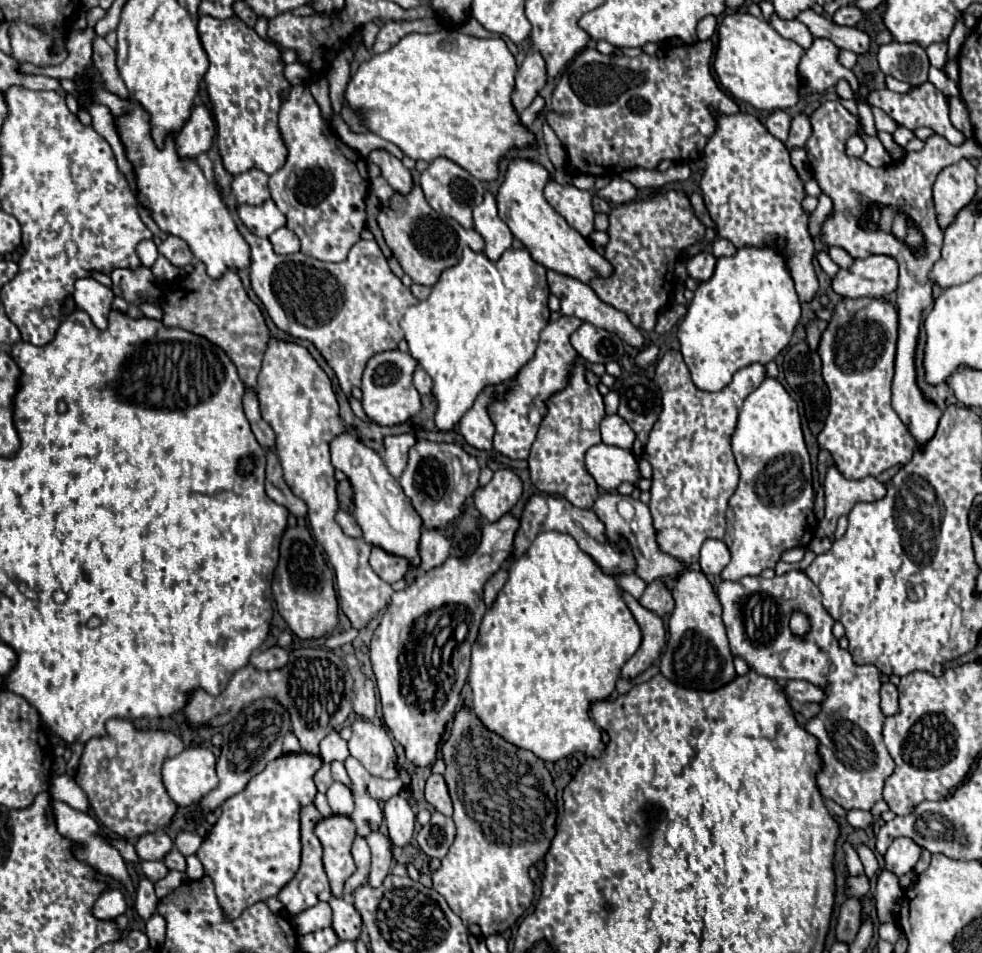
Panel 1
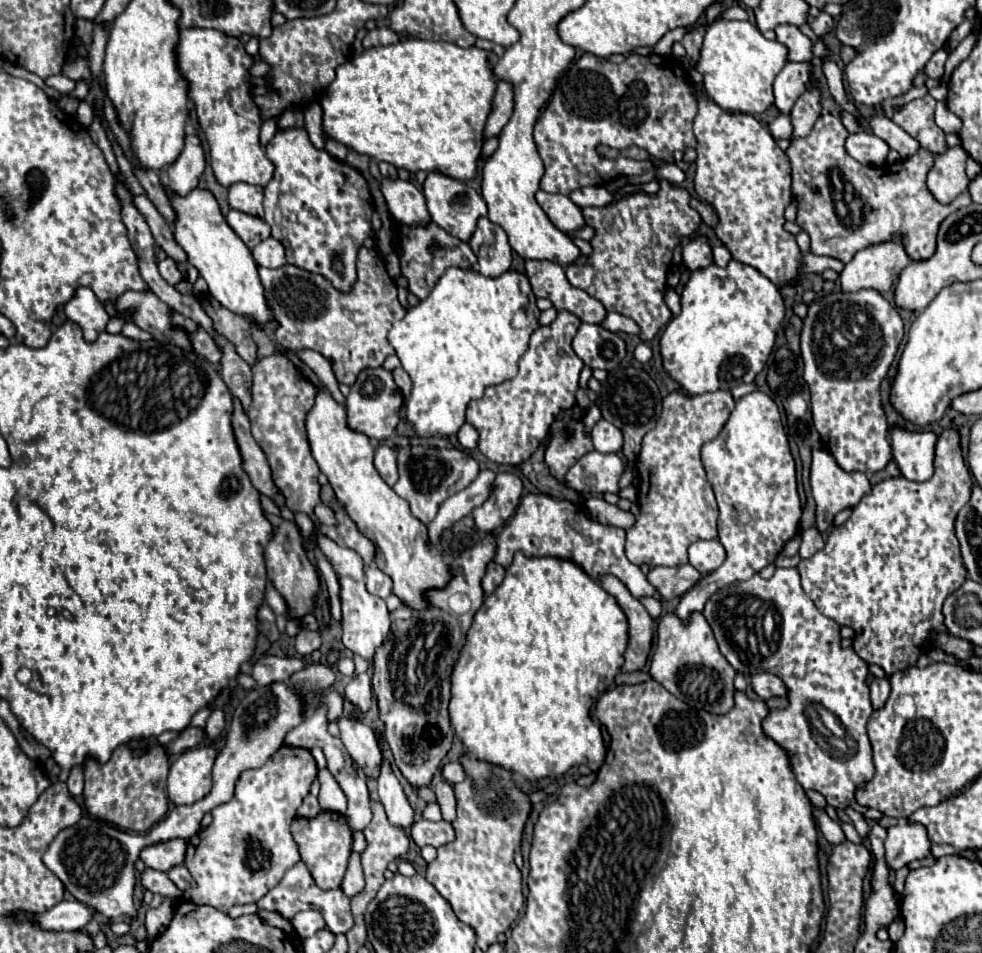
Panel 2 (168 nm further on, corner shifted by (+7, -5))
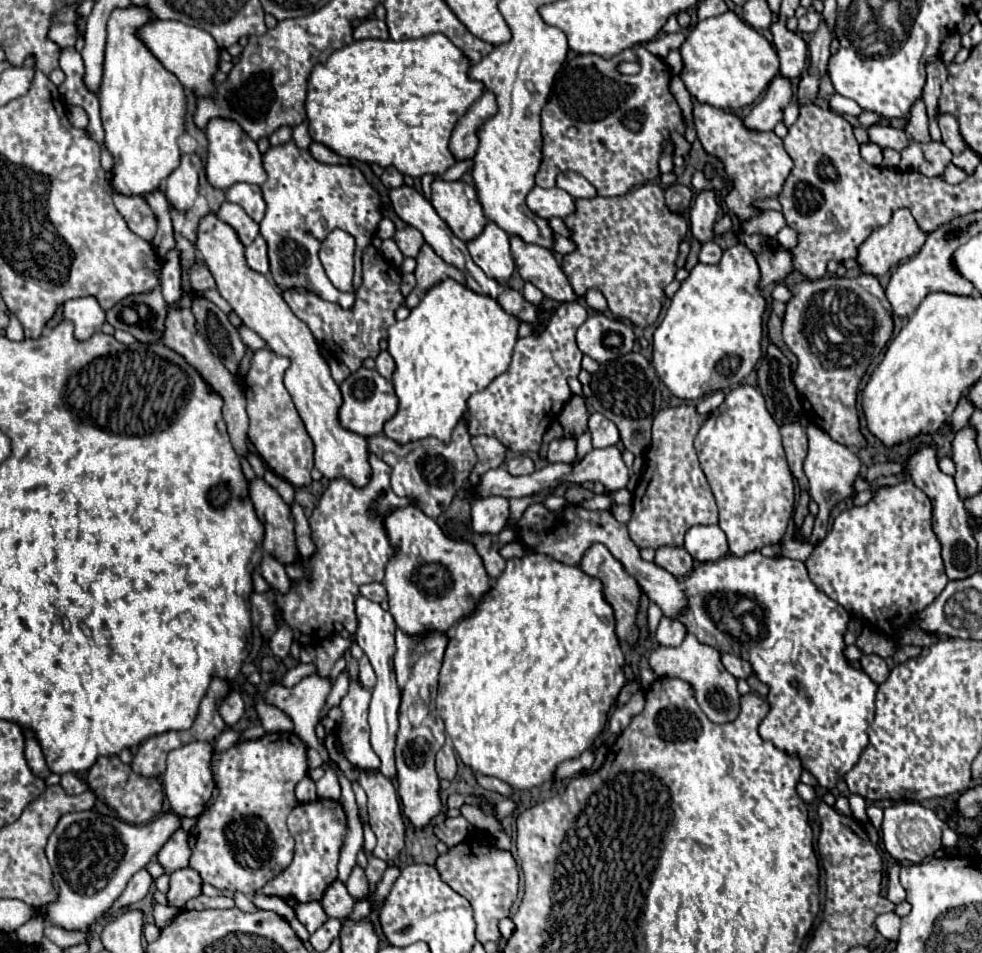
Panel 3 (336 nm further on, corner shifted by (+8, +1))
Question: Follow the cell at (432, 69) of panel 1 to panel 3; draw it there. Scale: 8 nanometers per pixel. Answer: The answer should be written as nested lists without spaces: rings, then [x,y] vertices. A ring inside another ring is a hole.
[[[442,33],[404,41],[354,41],[352,45],[334,51],[324,65],[316,65],[308,79],[306,115],[310,121],[310,137],[342,157],[378,163],[382,167],[394,165],[400,173],[412,177],[422,177],[424,173],[444,175],[446,169],[456,163],[448,149],[450,131],[454,131],[454,123],[458,123],[484,93],[482,83],[470,79],[468,71],[470,59],[466,59],[466,55],[462,55],[462,51]]]

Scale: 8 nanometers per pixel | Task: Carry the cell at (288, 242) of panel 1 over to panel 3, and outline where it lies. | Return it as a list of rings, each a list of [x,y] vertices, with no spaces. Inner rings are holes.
[[[258,235],[254,239],[252,245],[246,247],[246,261],[248,265],[262,273],[262,275],[268,275],[270,273],[270,263],[268,263],[268,245],[266,245],[266,239],[262,239],[262,235]]]

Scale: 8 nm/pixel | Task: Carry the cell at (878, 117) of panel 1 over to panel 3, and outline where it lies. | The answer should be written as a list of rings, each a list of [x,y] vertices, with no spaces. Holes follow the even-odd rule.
[[[778,75],[772,79],[772,83],[766,89],[766,97],[762,97],[750,111],[750,115],[744,119],[744,125],[748,129],[758,131],[770,131],[778,121],[782,121],[784,107],[792,101],[792,83],[784,75]]]

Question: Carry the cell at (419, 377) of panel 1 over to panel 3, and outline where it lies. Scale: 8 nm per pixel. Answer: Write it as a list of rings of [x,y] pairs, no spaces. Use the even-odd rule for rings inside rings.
[[[382,351],[378,357],[376,357],[376,371],[390,381],[390,375],[394,375],[394,359],[390,359],[390,353],[388,351]]]

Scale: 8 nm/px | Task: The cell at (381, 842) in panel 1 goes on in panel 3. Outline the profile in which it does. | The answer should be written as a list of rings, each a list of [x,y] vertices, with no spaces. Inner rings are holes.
[[[362,771],[360,773],[360,779],[358,783],[362,785],[362,789],[366,791],[368,795],[368,817],[370,817],[370,827],[374,831],[374,835],[378,837],[378,843],[372,851],[374,857],[378,859],[394,859],[402,849],[404,849],[404,833],[406,833],[406,827],[404,827],[404,819],[402,819],[402,811],[400,811],[400,803],[398,803],[398,795],[396,795],[396,789],[392,785],[390,779],[386,779],[380,771]]]

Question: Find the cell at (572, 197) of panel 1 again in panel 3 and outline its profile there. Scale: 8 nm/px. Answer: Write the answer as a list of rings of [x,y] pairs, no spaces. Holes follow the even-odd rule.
[[[534,187],[528,193],[526,203],[538,217],[544,217],[544,219],[552,219],[552,217],[564,219],[566,215],[574,213],[574,199],[558,187],[552,187],[552,189]]]

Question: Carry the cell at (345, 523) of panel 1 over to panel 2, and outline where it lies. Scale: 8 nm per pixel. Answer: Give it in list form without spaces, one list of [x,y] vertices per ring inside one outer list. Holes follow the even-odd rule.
[[[319,503],[313,511],[315,511],[315,517],[319,519],[319,523],[323,523],[323,525],[335,525],[335,513],[327,505]]]

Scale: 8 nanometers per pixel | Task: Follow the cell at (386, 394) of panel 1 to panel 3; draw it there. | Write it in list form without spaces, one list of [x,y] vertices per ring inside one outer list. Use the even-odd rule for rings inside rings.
[[[360,367],[356,373],[352,373],[342,385],[342,407],[338,411],[340,425],[348,431],[354,431],[364,437],[378,435],[382,431],[382,423],[390,421],[390,415],[398,409],[398,397],[394,395],[394,387],[390,387],[390,381],[386,381],[376,369]]]

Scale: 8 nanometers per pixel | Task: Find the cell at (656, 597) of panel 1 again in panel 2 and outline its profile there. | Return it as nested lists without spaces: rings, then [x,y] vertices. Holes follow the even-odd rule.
[[[679,565],[679,567],[653,567],[647,575],[647,581],[663,593],[663,599],[675,599],[687,593],[697,581],[699,581],[699,571],[691,565]]]

